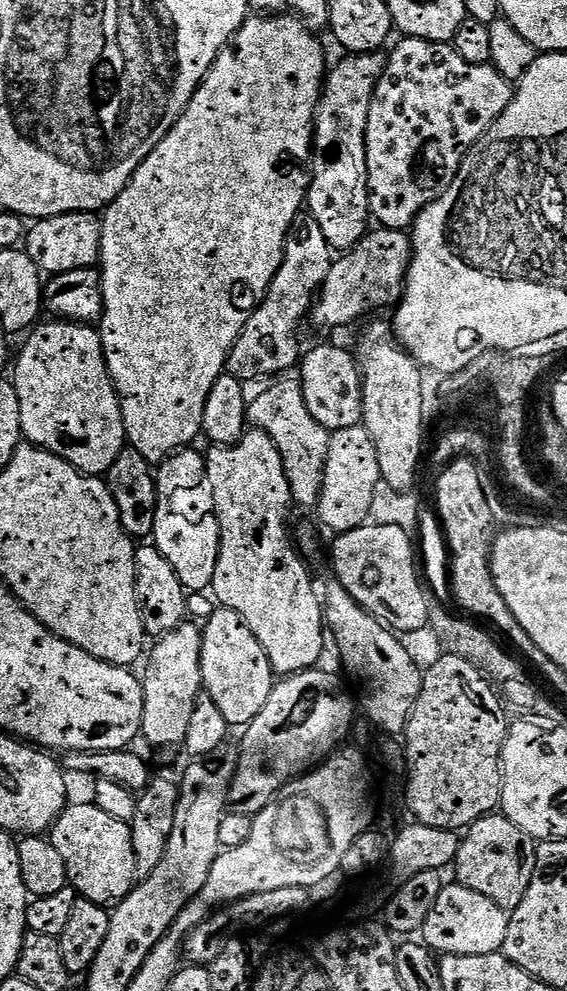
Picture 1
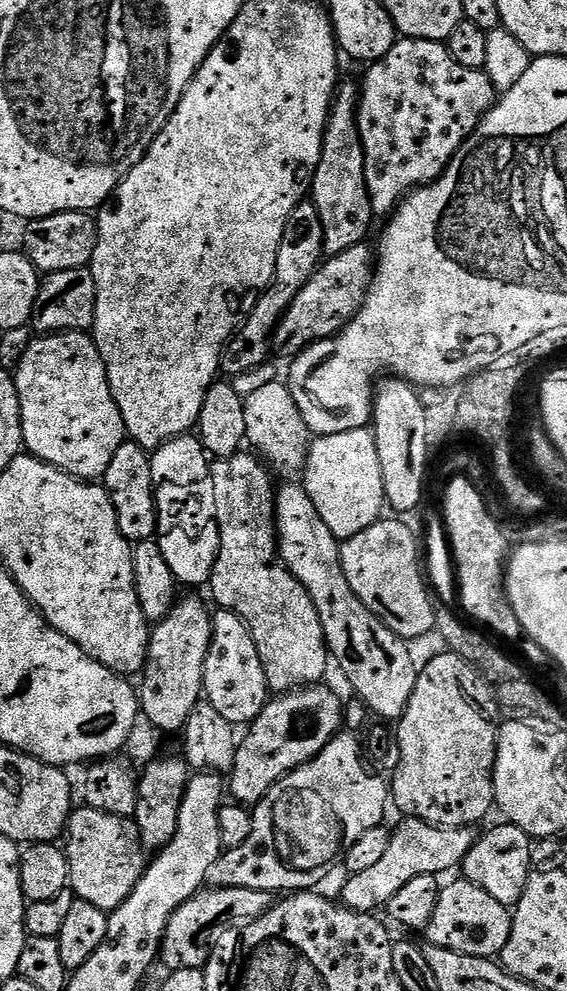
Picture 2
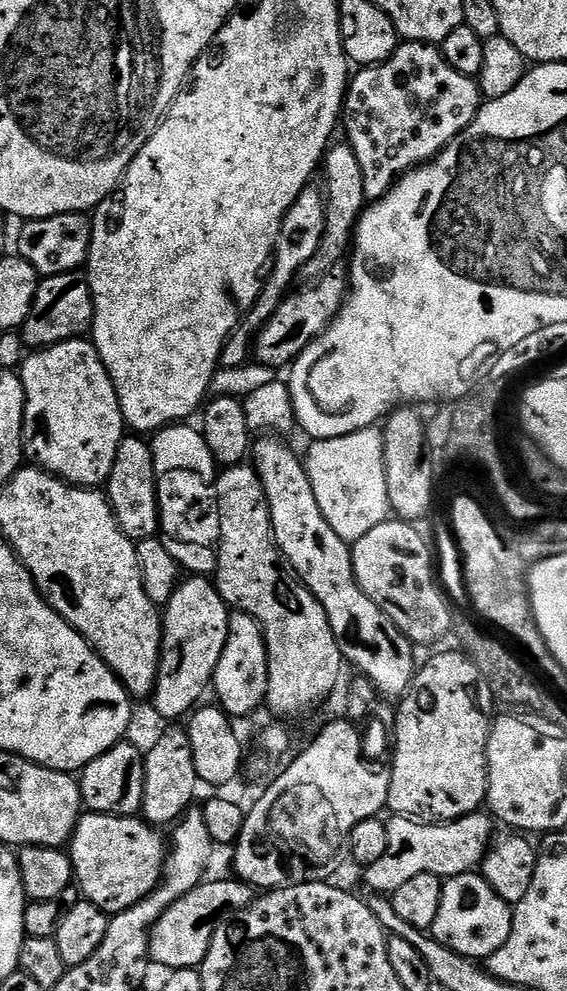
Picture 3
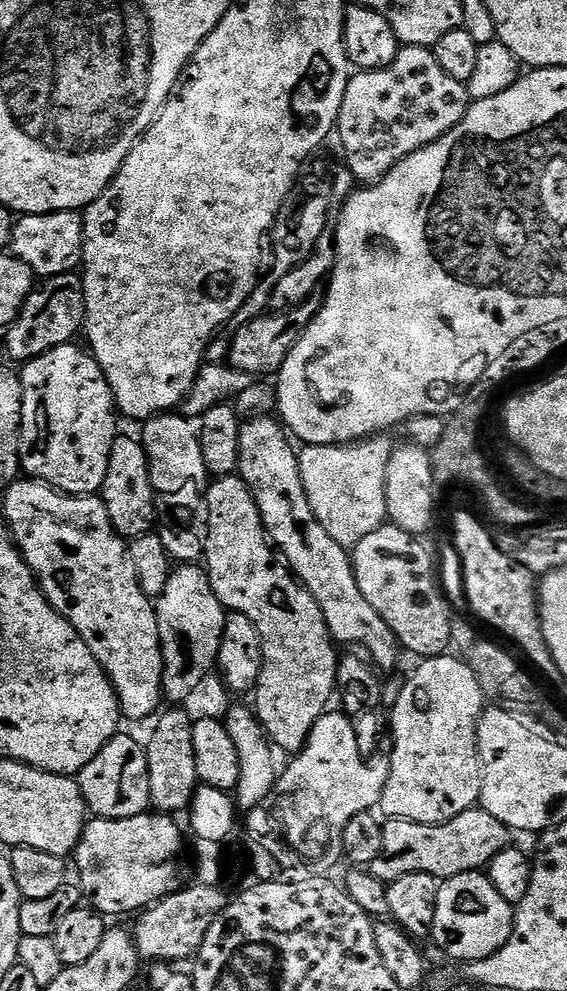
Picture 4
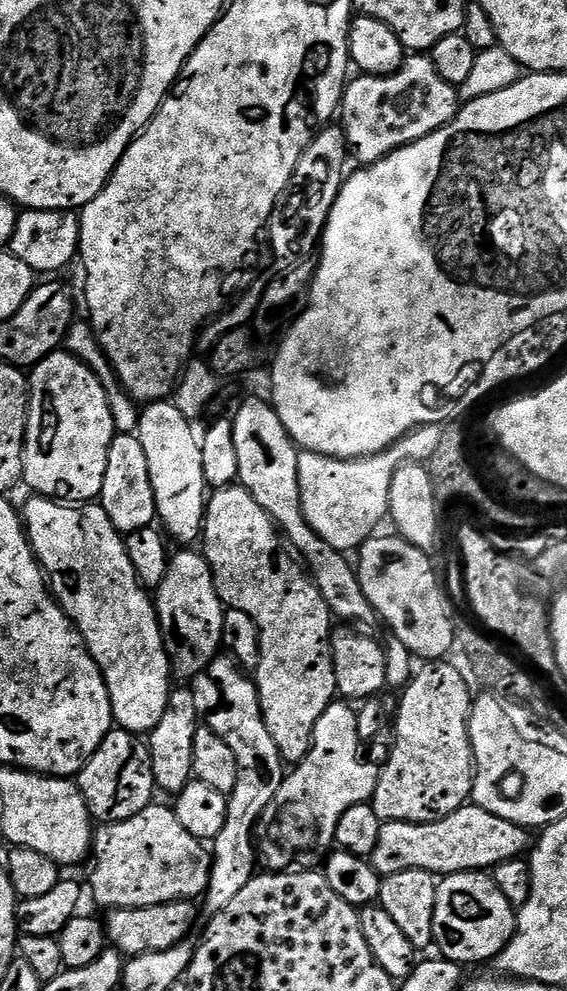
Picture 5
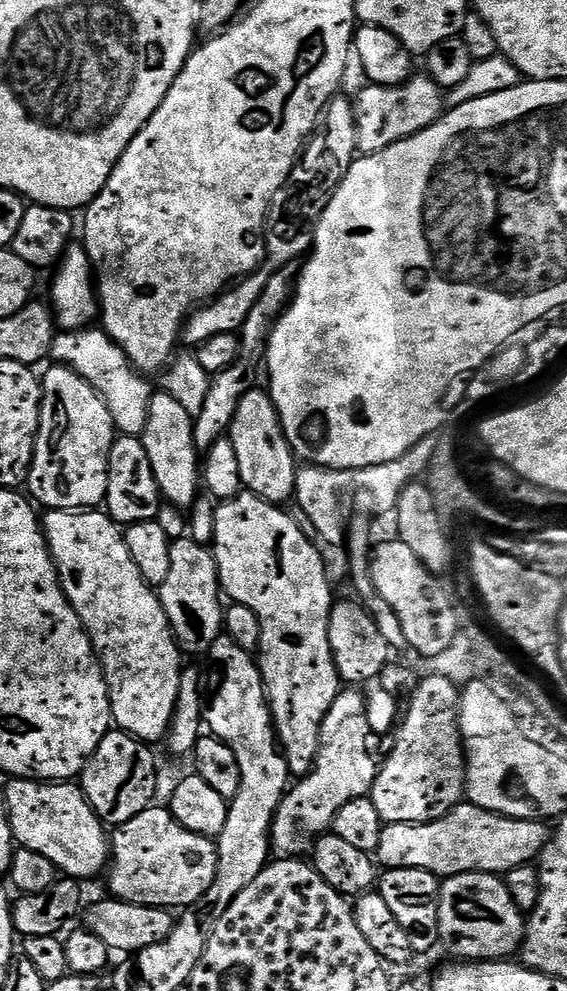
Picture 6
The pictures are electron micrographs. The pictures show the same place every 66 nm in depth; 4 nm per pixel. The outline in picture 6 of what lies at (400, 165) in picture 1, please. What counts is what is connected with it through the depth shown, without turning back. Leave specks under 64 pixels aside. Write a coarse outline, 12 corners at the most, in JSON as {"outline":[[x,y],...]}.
{"outline":[[426,74],[354,96],[356,147],[373,156],[440,119]]}

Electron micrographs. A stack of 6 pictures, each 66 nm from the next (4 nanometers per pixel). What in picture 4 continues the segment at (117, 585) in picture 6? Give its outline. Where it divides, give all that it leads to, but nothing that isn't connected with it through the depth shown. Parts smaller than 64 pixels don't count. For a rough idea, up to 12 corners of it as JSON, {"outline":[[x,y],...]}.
{"outline":[[31,478],[2,519],[123,719],[157,715],[156,606],[99,495]]}

